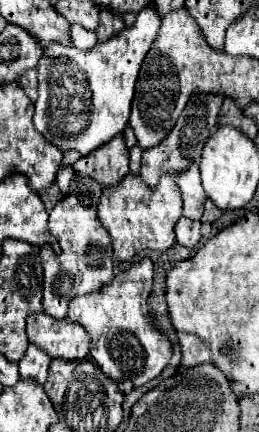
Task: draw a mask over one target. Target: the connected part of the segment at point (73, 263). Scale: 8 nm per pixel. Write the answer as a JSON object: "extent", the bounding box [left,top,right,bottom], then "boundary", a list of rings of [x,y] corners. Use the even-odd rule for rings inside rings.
{"extent":[42,173,114,319],"boundary":[[[74,173],[74,183],[70,185],[70,193],[64,195],[54,209],[50,211],[48,229],[54,233],[62,245],[62,253],[54,253],[50,245],[44,245],[42,251],[42,267],[44,267],[44,311],[54,319],[64,319],[68,311],[68,301],[78,295],[86,295],[96,291],[100,285],[112,281],[114,277],[114,259],[112,259],[112,241],[104,225],[96,215],[98,199],[102,187],[92,177],[84,177]]]}

